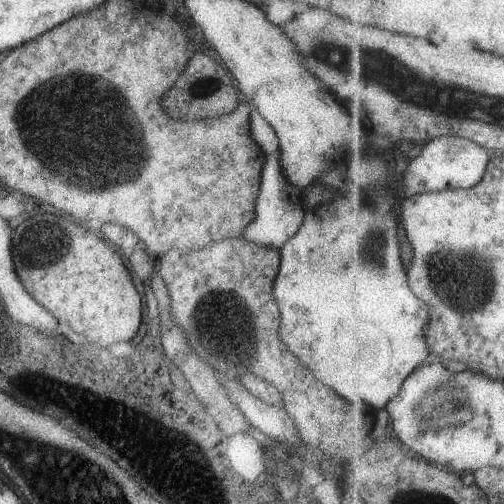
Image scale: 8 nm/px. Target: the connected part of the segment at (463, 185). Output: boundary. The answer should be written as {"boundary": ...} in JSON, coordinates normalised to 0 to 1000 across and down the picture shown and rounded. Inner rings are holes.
{"boundary":[[[877,270],[847,284],[794,349],[794,377],[804,389],[887,375],[927,375],[950,365],[964,347],[978,306],[974,298],[923,272]]]}

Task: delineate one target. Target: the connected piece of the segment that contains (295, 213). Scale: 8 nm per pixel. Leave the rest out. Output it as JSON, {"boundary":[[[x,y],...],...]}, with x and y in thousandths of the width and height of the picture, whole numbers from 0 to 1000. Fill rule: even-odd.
{"boundary":[[[550,302],[526,308],[526,325],[518,337],[512,377],[514,389],[506,401],[506,433],[482,456],[482,472],[502,476],[514,488],[554,496],[589,460],[605,419],[597,409],[597,375],[565,357]]]}

